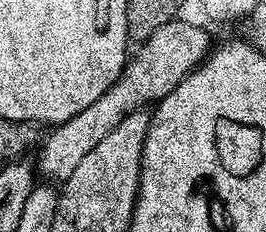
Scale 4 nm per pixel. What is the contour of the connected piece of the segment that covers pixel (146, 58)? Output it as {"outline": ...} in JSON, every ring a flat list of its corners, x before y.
{"outline":[[183,20,170,21,153,31,153,35,136,48,137,53,132,54,122,75,100,99,92,106,85,107,79,115,50,130,51,135,39,155,39,165,37,163,38,172,47,176,44,178,59,183,67,181,85,155,89,155,89,151,93,151,125,115,163,100,196,66,207,59,211,46,206,31]]}

